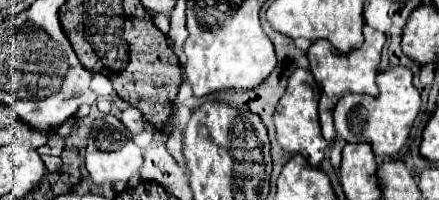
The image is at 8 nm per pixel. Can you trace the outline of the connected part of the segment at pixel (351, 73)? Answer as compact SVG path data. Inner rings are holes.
M365 25L365 43L351 51L351 53L337 53L327 39L315 41L309 51L309 63L311 63L311 73L315 73L315 81L321 89L321 99L319 99L319 121L323 129L323 137L331 143L335 137L335 127L333 127L333 109L335 109L335 99L347 95L347 93L367 93L367 95L377 95L379 87L375 83L377 77L377 67L381 63L381 49L385 45L385 33L375 31L373 27Z

